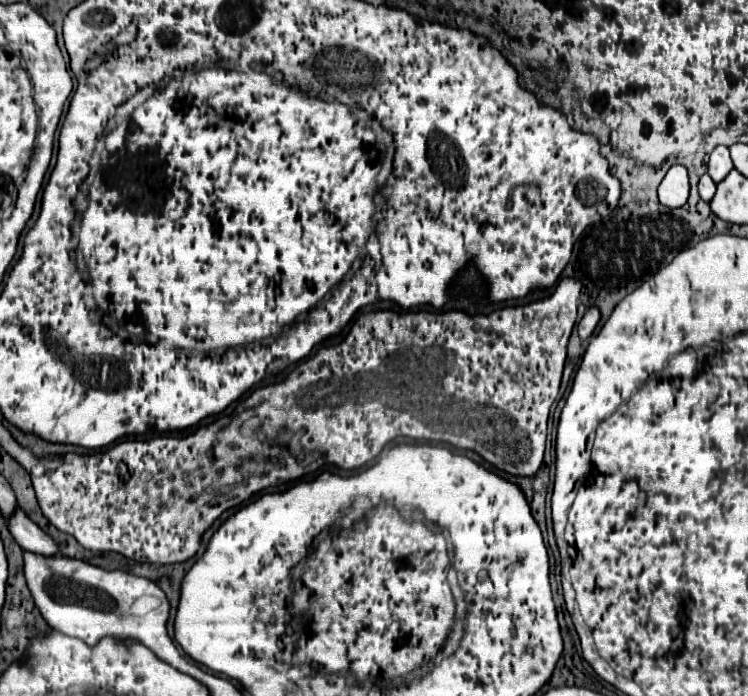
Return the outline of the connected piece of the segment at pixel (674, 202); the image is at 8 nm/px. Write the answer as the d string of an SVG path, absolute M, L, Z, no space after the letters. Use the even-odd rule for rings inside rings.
M672 166L658 186L660 204L668 208L680 208L682 204L686 204L688 192L690 192L688 172L684 166Z

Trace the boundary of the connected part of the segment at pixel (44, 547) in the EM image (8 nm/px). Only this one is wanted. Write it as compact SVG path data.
M16 508L14 510L14 516L10 520L6 520L6 524L8 524L8 530L14 536L14 540L24 550L30 550L30 552L36 552L36 554L44 554L44 556L50 556L50 554L56 554L58 552L56 542L46 532L42 532L26 516L26 512L22 508Z

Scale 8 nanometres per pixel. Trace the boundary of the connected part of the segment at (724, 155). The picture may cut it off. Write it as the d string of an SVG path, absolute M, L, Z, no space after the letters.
M716 146L710 154L710 162L708 162L708 174L710 178L718 184L730 170L732 170L732 160L730 160L730 152L726 146Z

